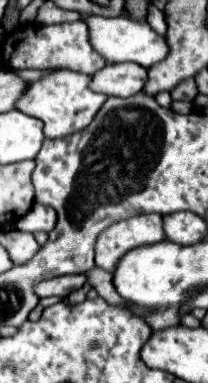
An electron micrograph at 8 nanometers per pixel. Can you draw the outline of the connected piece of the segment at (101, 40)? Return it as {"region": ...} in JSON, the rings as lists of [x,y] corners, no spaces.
{"region":[[[90,16],[88,24],[88,42],[90,46],[106,60],[106,62],[136,62],[144,68],[150,68],[158,60],[164,60],[168,54],[168,44],[164,36],[158,36],[148,22],[134,22],[126,16],[104,18],[104,16]]]}

